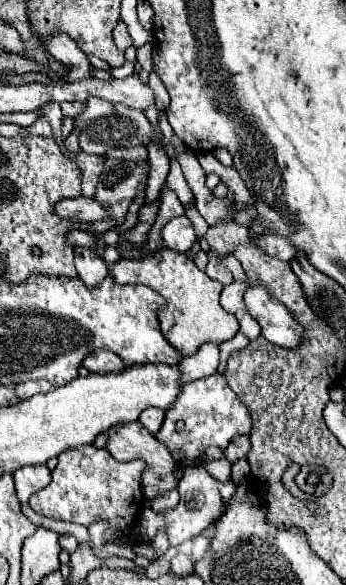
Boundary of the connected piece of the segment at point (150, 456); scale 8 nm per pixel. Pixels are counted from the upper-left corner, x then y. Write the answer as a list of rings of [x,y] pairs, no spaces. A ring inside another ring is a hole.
[[[125,423],[125,425],[117,425],[117,427],[111,427],[107,431],[109,435],[109,441],[105,445],[105,449],[117,459],[117,461],[131,461],[131,459],[143,459],[147,463],[147,471],[143,473],[143,491],[145,491],[145,497],[157,497],[157,495],[163,495],[165,491],[177,487],[177,479],[175,479],[175,473],[173,473],[173,467],[175,467],[175,461],[171,457],[171,453],[167,449],[161,447],[161,443],[141,425],[141,423]]]

